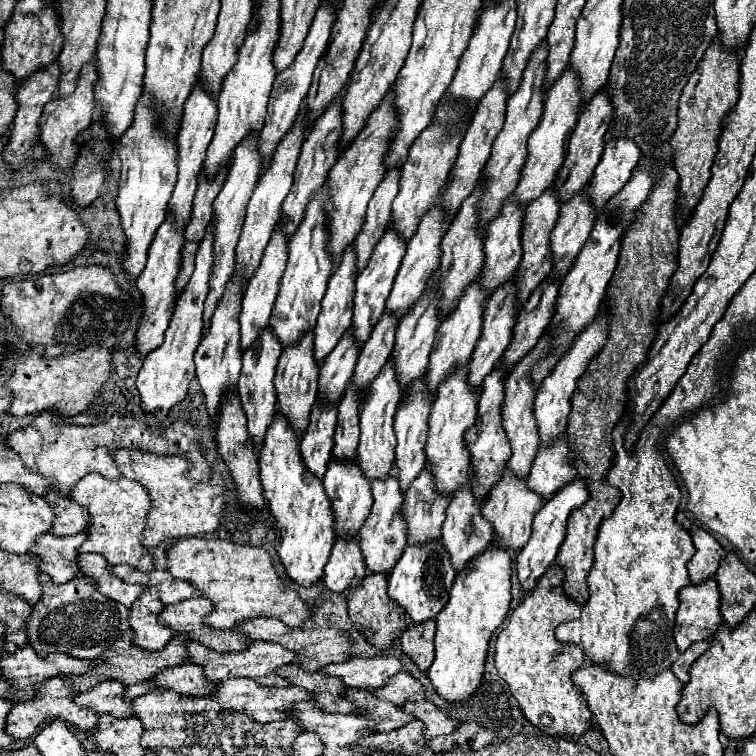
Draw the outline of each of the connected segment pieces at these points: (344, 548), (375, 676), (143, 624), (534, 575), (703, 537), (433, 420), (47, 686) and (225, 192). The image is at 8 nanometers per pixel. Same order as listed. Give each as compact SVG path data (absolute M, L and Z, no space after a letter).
M336 539L330 561L326 565L324 585L334 593L346 593L358 587L366 577L366 563L360 553L358 539Z
M386 655L374 659L352 657L344 663L326 665L322 671L342 679L342 683L350 689L376 689L378 685L386 683L396 671L400 671L400 661Z
M144 589L142 597L138 597L130 607L128 623L134 631L132 643L144 651L160 651L172 637L168 629L158 627L158 609L164 605L156 599L154 589Z
M574 479L574 483L566 485L564 489L560 489L548 503L542 505L542 509L534 515L534 523L532 523L532 537L528 541L528 545L518 553L516 557L516 571L518 571L518 581L524 593L530 593L530 589L536 587L536 581L546 573L546 569L554 563L558 549L564 541L566 535L566 521L570 517L570 511L574 507L580 507L582 503L586 503L588 493L586 493L586 481L582 479Z
M678 513L676 521L690 531L692 541L696 545L696 553L688 561L688 571L690 571L690 583L692 585L700 585L700 583L704 583L704 581L714 577L716 569L720 567L720 561L726 557L726 551L722 549L722 545L708 531L690 529L692 523L684 513Z
M466 365L458 369L458 377L452 377L438 389L436 401L430 411L428 419L428 439L426 439L426 463L432 467L434 473L434 489L442 493L444 497L454 497L458 489L466 483L468 477L468 451L464 447L464 433L470 429L476 421L476 409L478 409L478 391L468 387L466 381Z
M52 677L40 685L36 685L36 697L28 699L28 701L18 701L16 705L12 705L8 717L6 717L6 733L14 739L26 739L32 733L38 731L38 727L44 725L44 721L50 719L62 719L66 723L70 723L76 729L82 731L92 731L98 717L94 717L94 713L90 713L90 709L78 709L72 701L74 691L66 689L66 683L60 677Z
M258 133L250 135L246 141L242 141L242 145L236 149L234 153L234 161L230 165L230 171L226 175L224 187L218 193L218 197L214 199L214 263L212 263L212 271L210 271L210 281L208 281L208 295L204 301L204 331L206 333L210 329L210 319L218 307L218 301L222 299L224 291L226 291L226 283L230 279L230 275L234 273L234 249L240 237L240 229L244 223L244 213L246 213L246 205L250 201L250 195L258 183L260 177L260 167L262 167L262 159L256 153L258 149Z

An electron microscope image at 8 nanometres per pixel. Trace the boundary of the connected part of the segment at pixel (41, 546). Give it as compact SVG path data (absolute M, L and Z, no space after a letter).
M44 533L36 537L32 547L28 549L30 555L40 559L40 573L48 573L56 585L74 579L74 557L78 557L78 545L86 539L86 533L78 533L74 537L54 537Z

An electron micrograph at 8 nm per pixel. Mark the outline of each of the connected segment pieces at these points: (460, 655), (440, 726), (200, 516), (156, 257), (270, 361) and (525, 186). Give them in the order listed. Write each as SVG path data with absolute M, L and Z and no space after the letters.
M488 549L482 557L474 557L470 569L458 573L450 601L436 617L436 657L428 669L428 679L432 681L434 691L450 705L466 703L482 683L488 641L510 609L510 563L512 559L506 549Z
M408 701L406 705L402 705L402 711L424 723L424 739L446 735L454 729L454 725L458 725L456 719L450 719L444 711L440 711L430 701L420 701L420 703Z
M117 449L113 456L122 477L138 481L150 495L152 509L146 515L146 527L142 533L144 547L156 547L168 539L196 537L206 531L214 531L220 525L226 503L222 489L212 485L210 481L200 485L190 481L184 475L190 467L190 461L182 457L154 455L140 449Z
M166 217L166 221L160 225L160 229L156 231L156 237L150 245L148 251L148 261L146 267L142 271L142 275L136 279L136 287L142 295L142 317L138 323L138 331L136 331L136 353L144 359L150 351L158 349L158 345L162 345L164 341L164 331L168 327L168 321L172 317L174 305L176 305L176 293L174 293L174 281L178 275L178 257L182 251L182 241L184 237L176 231L172 217Z
M270 331L262 333L262 343L258 343L258 349L248 349L242 357L242 373L238 379L238 397L242 403L242 409L248 419L248 435L250 441L258 447L264 441L266 429L272 425L276 415L276 389L274 389L274 373L280 359L282 349L278 349L278 341L270 337Z
M568 67L564 75L554 83L554 87L548 91L548 99L544 101L544 111L538 127L532 131L528 137L528 157L526 165L520 171L520 181L518 187L514 189L516 203L526 207L530 201L538 199L556 179L558 169L562 167L564 155L566 155L566 145L568 139L576 127L578 113L580 113L580 81L576 81L576 73Z

